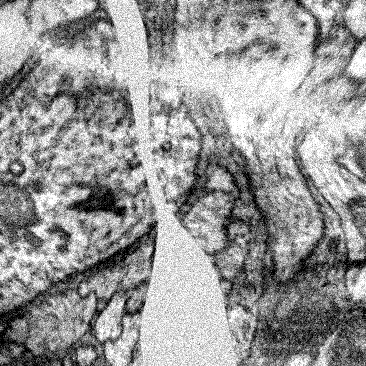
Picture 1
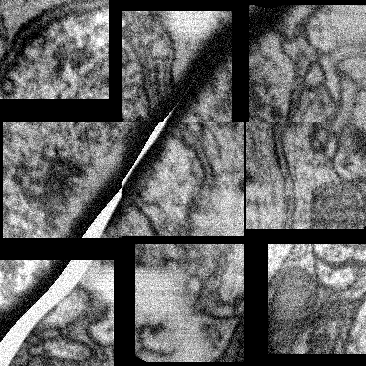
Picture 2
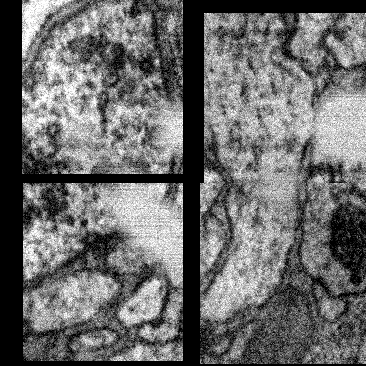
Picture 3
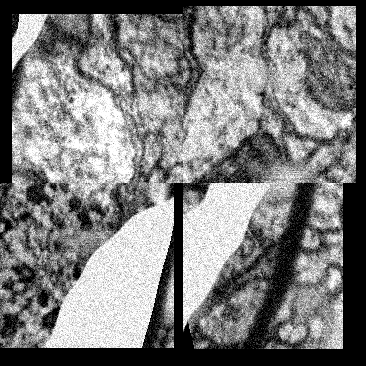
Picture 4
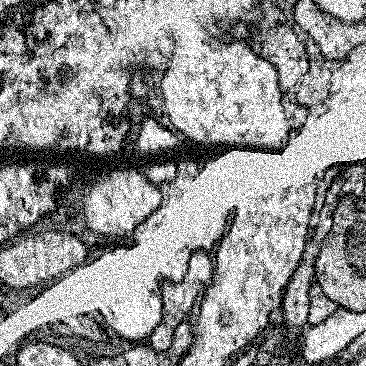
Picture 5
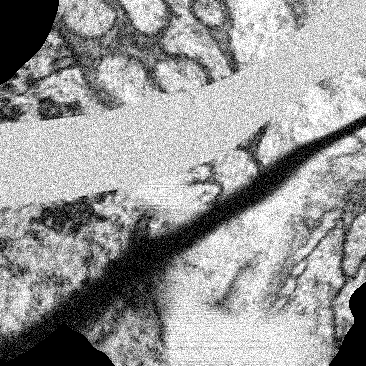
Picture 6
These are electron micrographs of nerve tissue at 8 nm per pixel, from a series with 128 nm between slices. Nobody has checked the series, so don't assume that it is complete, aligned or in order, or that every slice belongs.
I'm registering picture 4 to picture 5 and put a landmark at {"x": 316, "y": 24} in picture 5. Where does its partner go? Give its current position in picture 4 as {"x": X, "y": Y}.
{"x": 127, "y": 29}

